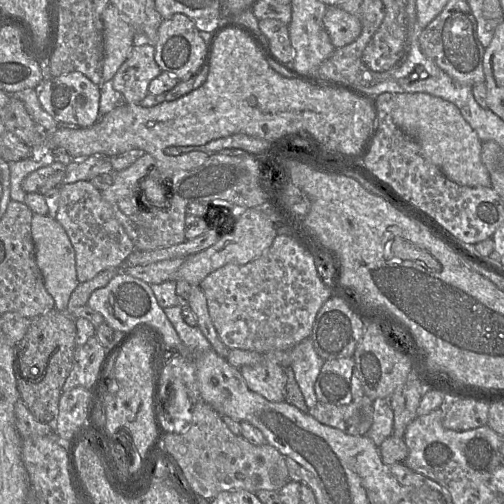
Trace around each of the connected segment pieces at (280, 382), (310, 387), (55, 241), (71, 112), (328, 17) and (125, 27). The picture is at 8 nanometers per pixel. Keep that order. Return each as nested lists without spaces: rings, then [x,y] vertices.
[[[261,361],[240,368],[247,387],[270,402],[285,401],[285,369],[272,361]]]
[[[310,337],[289,350],[291,350],[290,367],[307,407],[312,408],[318,402],[315,382],[325,361],[315,351]]]
[[[34,213],[31,221],[31,234],[35,246],[37,266],[43,276],[44,286],[55,302],[55,309],[66,312],[68,301],[78,286],[75,251],[62,225],[49,215]]]
[[[75,71],[51,78],[45,83],[41,92],[38,93],[38,99],[42,108],[58,124],[90,127],[100,118],[100,87],[81,72]]]
[[[328,6],[323,24],[335,48],[354,42],[362,31],[359,19],[339,6]]]
[[[109,4],[102,13],[104,27],[104,64],[102,82],[113,79],[126,61],[136,40],[136,30],[118,9]]]

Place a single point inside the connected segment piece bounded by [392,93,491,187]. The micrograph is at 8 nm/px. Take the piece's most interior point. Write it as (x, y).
(445, 139)

